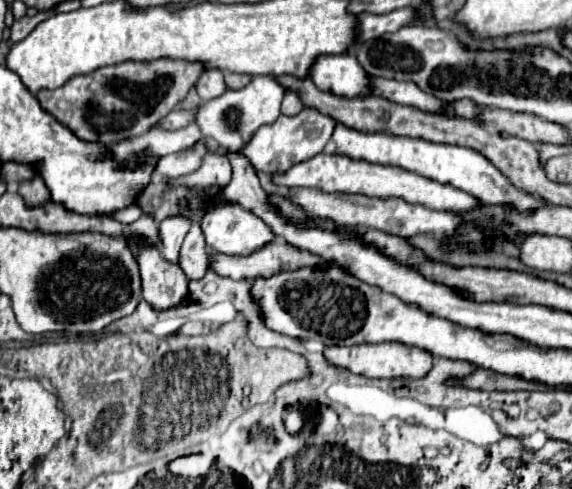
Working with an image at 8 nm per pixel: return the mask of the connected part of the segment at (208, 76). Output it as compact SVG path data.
M206 70L196 82L196 92L202 100L216 98L224 90L226 90L226 84L224 84L224 76L220 70Z

